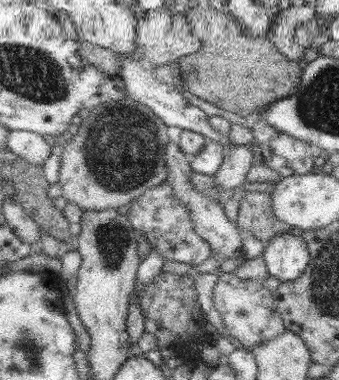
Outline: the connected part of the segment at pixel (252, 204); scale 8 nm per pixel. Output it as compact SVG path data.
M247 192L240 201L238 226L245 234L250 234L268 243L274 236L290 233L291 224L276 217L273 210L273 196L263 192Z

